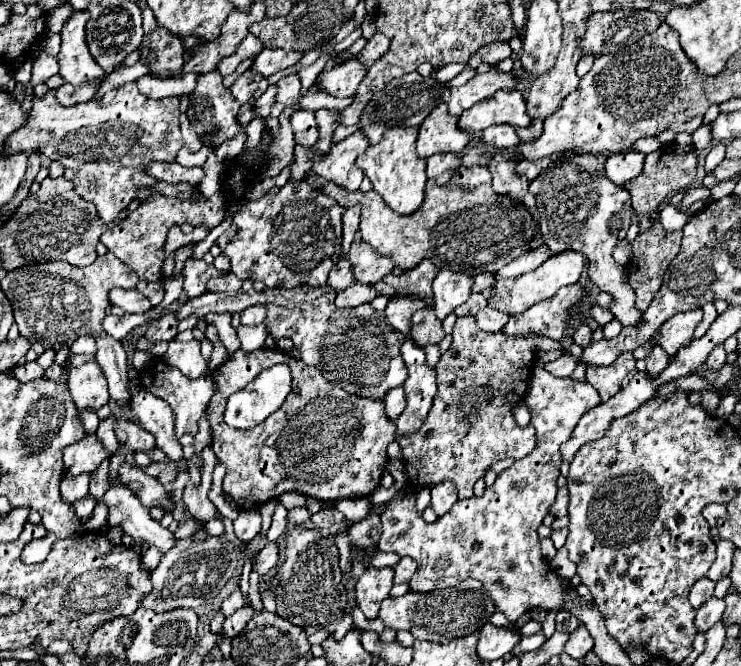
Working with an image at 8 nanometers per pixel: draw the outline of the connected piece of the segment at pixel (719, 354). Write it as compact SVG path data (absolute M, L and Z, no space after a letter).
M715 346L715 350L711 350L711 354L709 354L705 364L707 364L709 370L719 372L723 368L723 364L725 364L725 350L723 350L723 346Z

